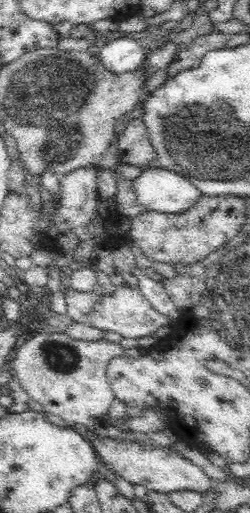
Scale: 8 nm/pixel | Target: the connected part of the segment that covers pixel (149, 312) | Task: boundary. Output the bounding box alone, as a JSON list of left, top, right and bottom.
[89,284,168,337]

